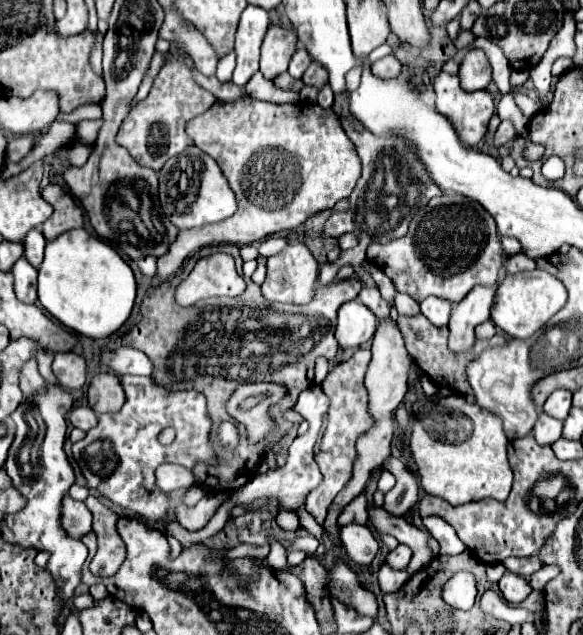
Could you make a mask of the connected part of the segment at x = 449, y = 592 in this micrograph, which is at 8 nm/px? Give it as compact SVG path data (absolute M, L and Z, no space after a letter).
M456 573L444 585L444 601L454 609L472 609L476 597L476 583L472 573Z

